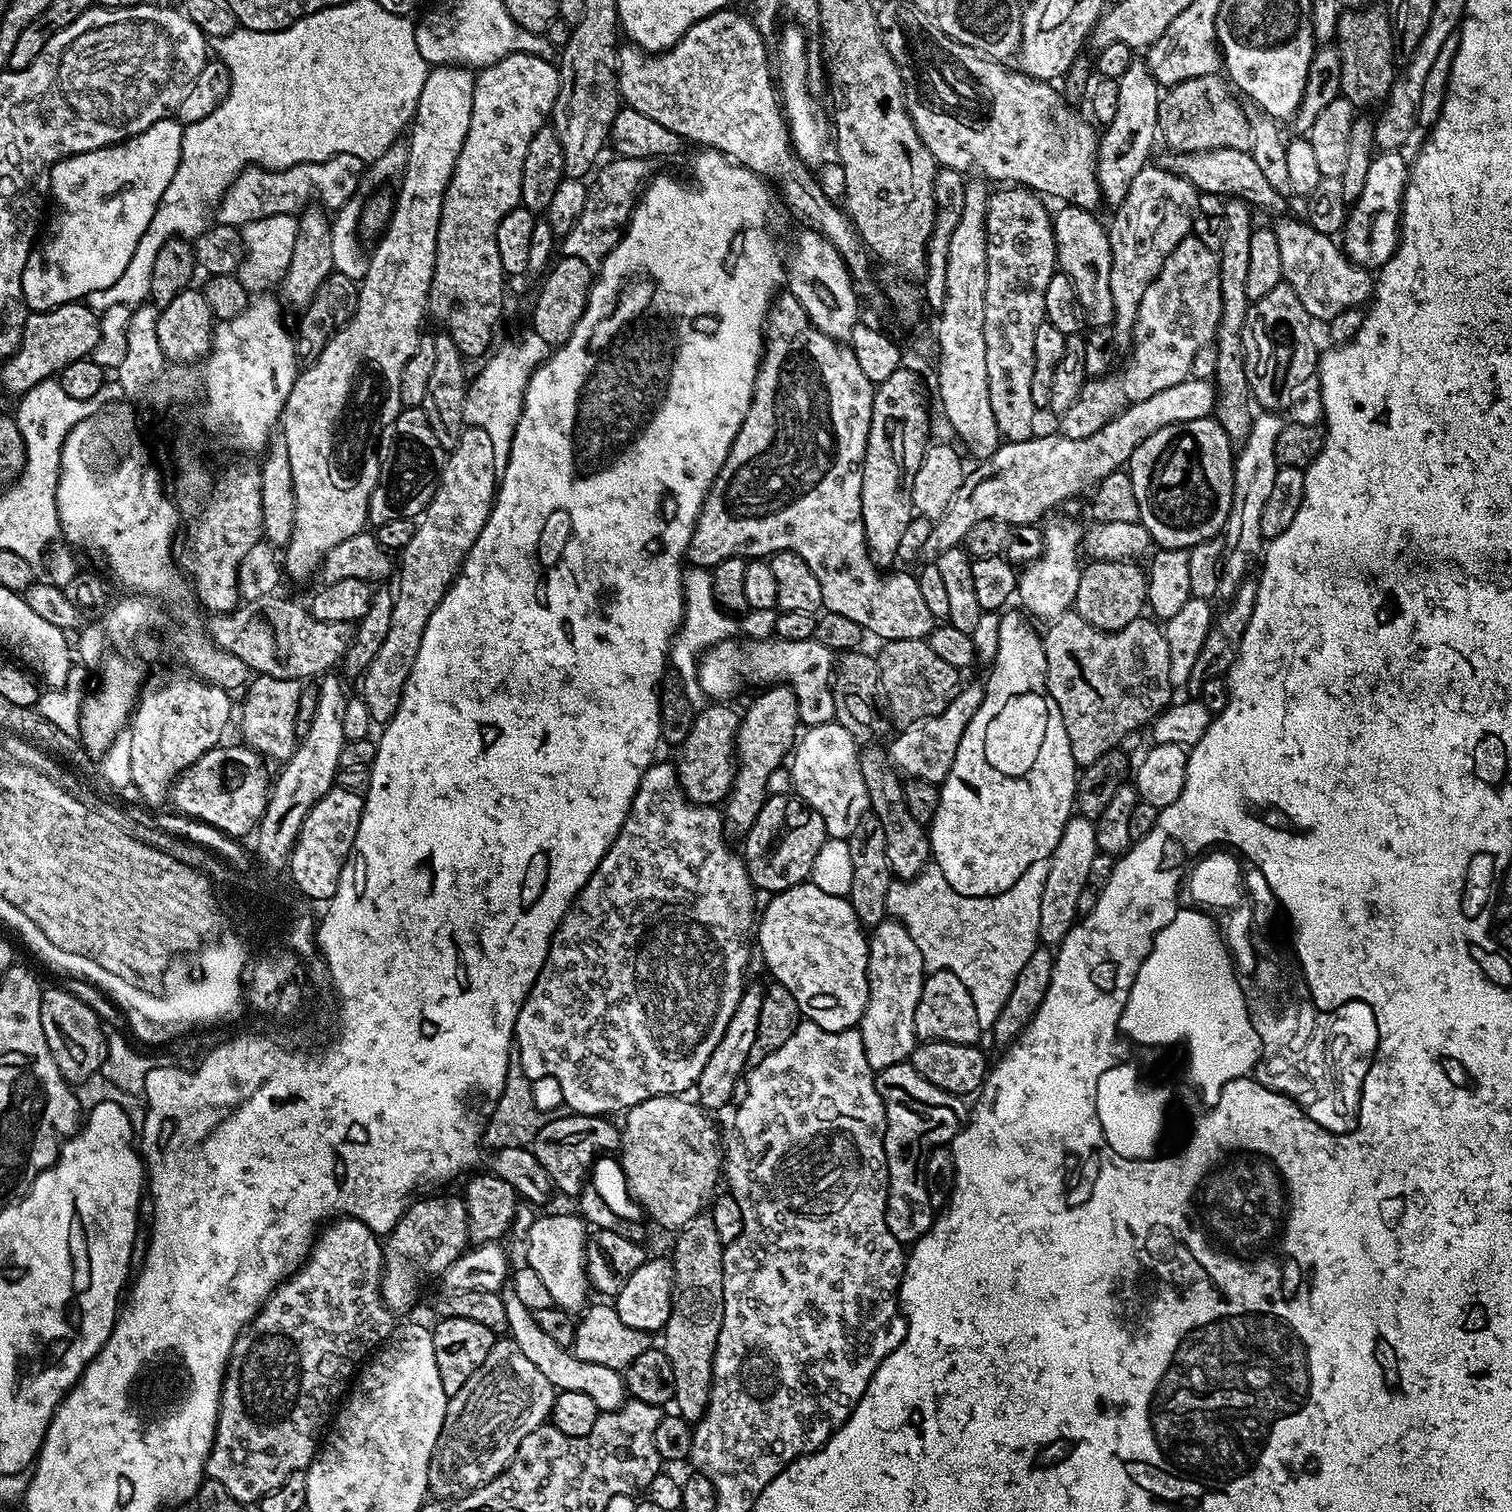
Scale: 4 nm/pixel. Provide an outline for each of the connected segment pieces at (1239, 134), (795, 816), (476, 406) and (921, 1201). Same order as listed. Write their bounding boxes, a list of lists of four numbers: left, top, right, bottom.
[[1158,75,1248,153],[742,795,828,894],[463,329,550,476],[875,1062,970,1246]]

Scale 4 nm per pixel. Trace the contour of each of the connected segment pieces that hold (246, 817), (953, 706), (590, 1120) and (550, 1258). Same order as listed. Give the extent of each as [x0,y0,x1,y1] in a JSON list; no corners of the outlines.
[[170,743,270,838],[888,683,984,785],[530,1115,621,1198],[527,1215,590,1314]]

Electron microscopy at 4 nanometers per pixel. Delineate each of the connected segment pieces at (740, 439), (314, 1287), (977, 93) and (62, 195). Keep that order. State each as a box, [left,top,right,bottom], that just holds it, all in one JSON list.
[[686,294,937,641],[206,1218,394,1506],[896,6,1102,210],[22,119,185,312]]

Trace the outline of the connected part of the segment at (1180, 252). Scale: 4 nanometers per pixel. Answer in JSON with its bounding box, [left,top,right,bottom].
[1059,234,1222,438]

